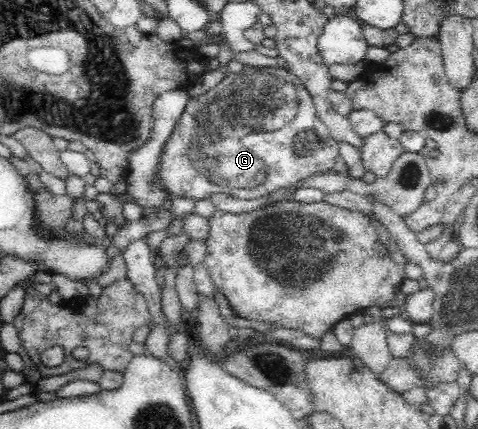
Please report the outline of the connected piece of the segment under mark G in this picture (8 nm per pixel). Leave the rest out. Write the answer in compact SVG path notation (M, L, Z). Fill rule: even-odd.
M244 66L243 71L239 71L237 75L228 73L223 77L220 83L217 83L211 91L205 92L203 95L189 97L187 100L185 111L179 119L175 129L171 133L166 144L161 148L154 169L155 188L167 194L167 200L171 199L191 199L191 201L201 201L211 198L215 193L231 196L239 200L261 199L277 194L278 192L287 192L301 186L303 181L307 181L309 177L315 175L325 175L332 173L335 169L335 163L339 161L338 143L331 138L327 127L317 116L314 101L311 95L307 92L305 85L300 81L297 75L292 75L289 71L281 66L277 67L251 67Z

